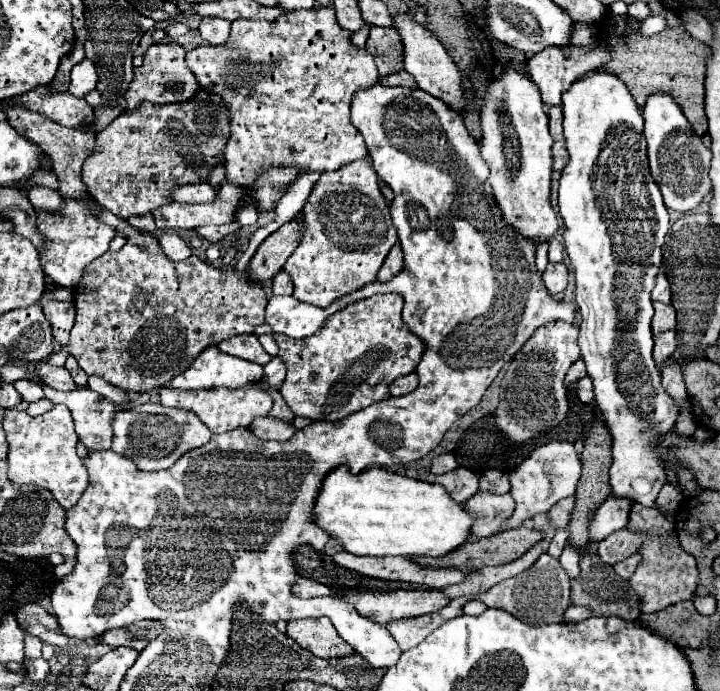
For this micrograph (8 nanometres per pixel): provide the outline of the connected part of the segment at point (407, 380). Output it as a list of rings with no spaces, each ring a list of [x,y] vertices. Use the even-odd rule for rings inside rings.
[[[412,372],[412,374],[406,374],[398,380],[394,380],[390,386],[390,392],[392,392],[392,396],[404,396],[404,394],[412,392],[416,386],[418,386],[418,376],[416,376],[416,372]]]

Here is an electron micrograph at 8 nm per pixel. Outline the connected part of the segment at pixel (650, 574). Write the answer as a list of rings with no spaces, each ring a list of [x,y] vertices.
[[[634,504],[632,512],[630,512],[628,528],[646,538],[646,544],[640,550],[644,560],[630,578],[630,586],[642,598],[642,612],[658,612],[670,604],[690,600],[694,596],[694,590],[698,584],[698,570],[696,570],[696,562],[690,554],[684,554],[684,550],[678,544],[670,546],[666,542],[668,536],[676,536],[674,524],[668,522],[656,508]]]

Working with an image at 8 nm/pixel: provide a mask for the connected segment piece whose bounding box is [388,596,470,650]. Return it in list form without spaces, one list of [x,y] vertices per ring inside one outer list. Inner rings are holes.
[[[454,598],[448,606],[444,606],[442,610],[434,612],[434,614],[424,614],[424,616],[416,616],[416,618],[402,618],[402,620],[394,620],[388,624],[388,632],[394,636],[394,640],[398,642],[398,646],[402,650],[410,650],[414,646],[418,646],[428,634],[432,634],[436,628],[440,628],[446,620],[460,616],[462,614],[462,606],[468,602],[470,598]]]

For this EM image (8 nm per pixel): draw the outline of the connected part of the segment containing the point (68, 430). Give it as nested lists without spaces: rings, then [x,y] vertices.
[[[64,404],[54,406],[50,412],[42,416],[6,410],[4,432],[10,444],[8,478],[14,484],[34,484],[52,492],[52,496],[64,510],[74,506],[74,502],[78,502],[78,498],[88,486],[88,473],[76,452],[79,439],[70,410]]]

